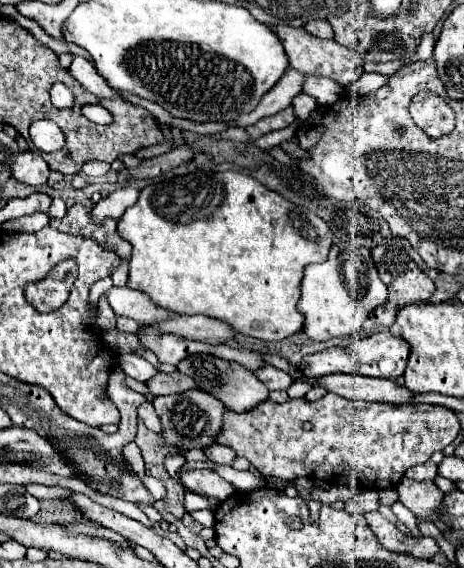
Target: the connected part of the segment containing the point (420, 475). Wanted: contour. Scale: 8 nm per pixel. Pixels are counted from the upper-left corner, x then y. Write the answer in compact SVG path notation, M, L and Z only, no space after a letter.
M432 461L409 468L404 476L417 481L432 480L438 474L438 467Z

